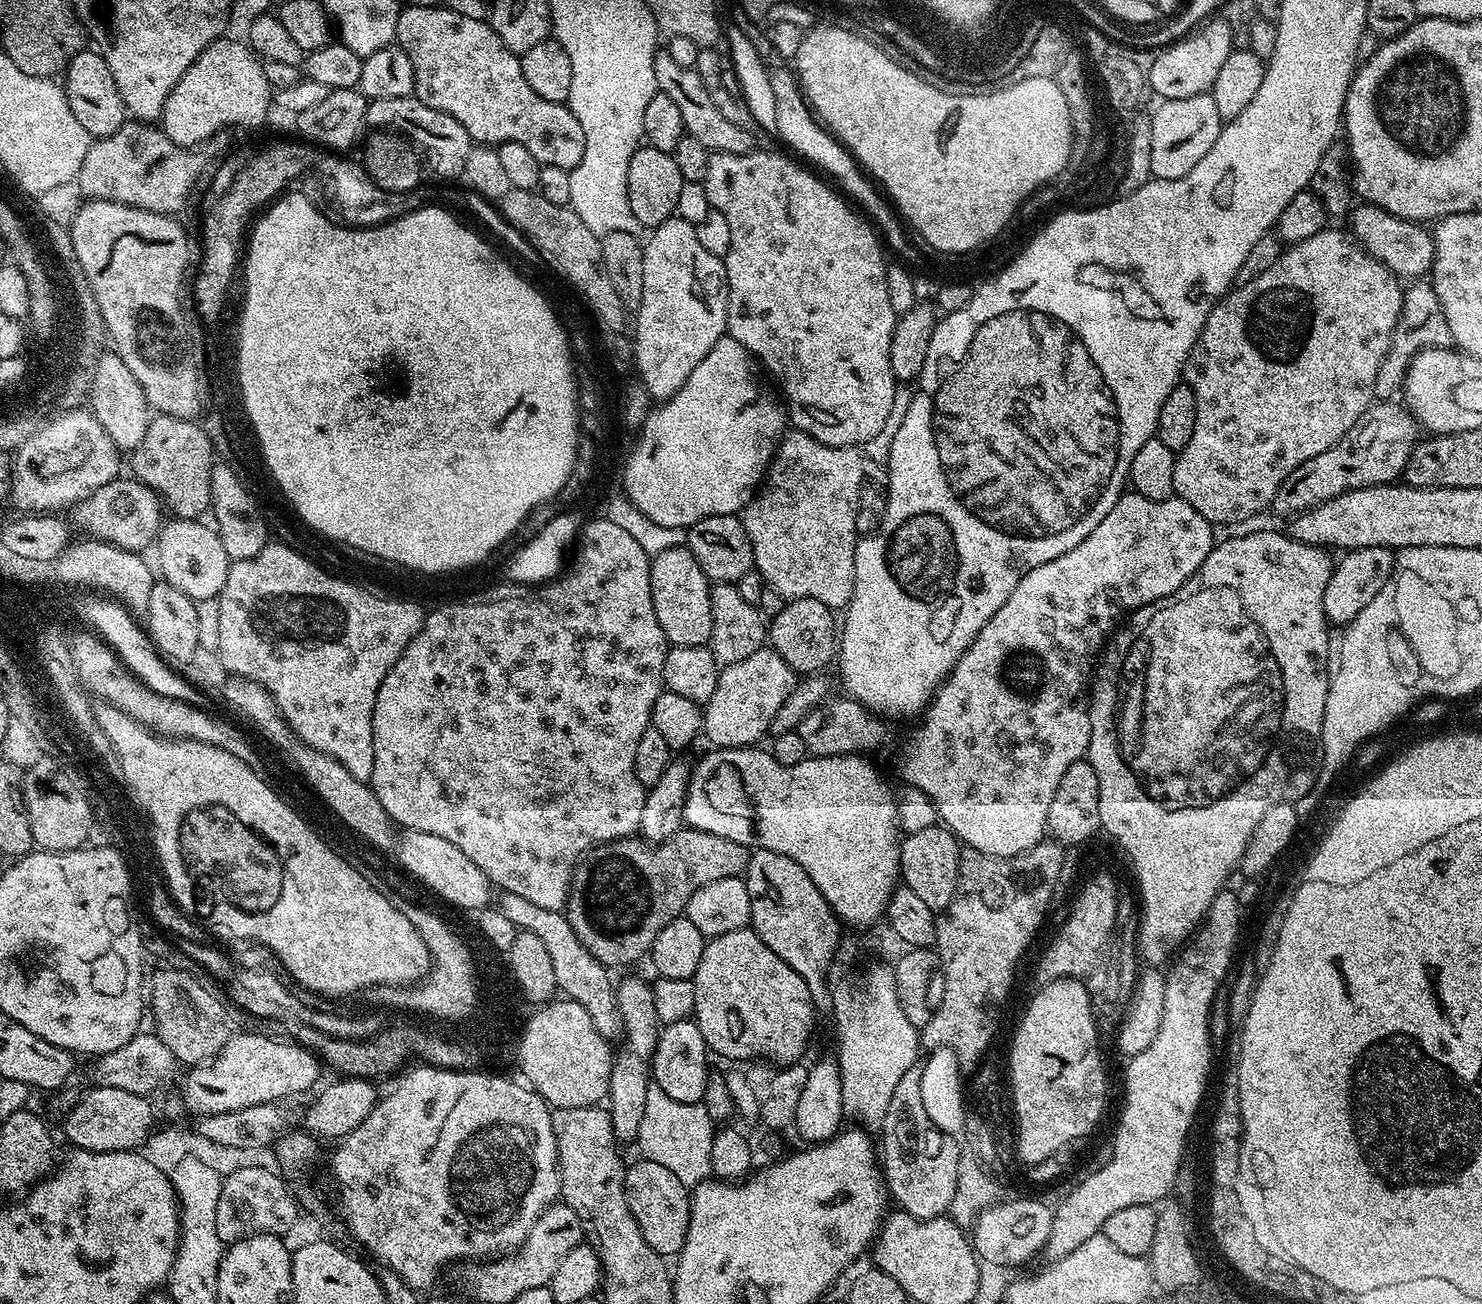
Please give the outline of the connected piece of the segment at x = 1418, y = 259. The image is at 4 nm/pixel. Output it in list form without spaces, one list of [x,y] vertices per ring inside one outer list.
[[[1360,202],[1347,213],[1346,221],[1352,227],[1350,236],[1355,243],[1359,244],[1373,260],[1384,264],[1397,278],[1420,278],[1429,271],[1432,266],[1432,255],[1435,254],[1431,235],[1423,232],[1419,223],[1402,220],[1398,216],[1391,216],[1388,212],[1374,207],[1373,204]]]

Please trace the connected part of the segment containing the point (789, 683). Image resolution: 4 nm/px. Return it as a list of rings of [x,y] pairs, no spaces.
[[[768,646],[759,648],[750,658],[742,658],[742,662],[723,665],[718,686],[703,709],[703,735],[708,735],[709,742],[717,749],[755,745],[756,739],[771,729],[772,719],[797,683],[792,665]]]

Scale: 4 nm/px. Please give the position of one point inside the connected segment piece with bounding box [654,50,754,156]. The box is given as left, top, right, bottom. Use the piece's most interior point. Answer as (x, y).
(703, 119)

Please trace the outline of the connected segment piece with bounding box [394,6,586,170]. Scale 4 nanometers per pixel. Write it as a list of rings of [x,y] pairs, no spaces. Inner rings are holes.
[[[404,6],[399,9],[394,40],[414,66],[414,95],[426,102],[426,106],[442,114],[450,114],[450,118],[458,118],[477,145],[499,146],[506,142],[520,142],[526,150],[530,150],[530,154],[534,154],[534,158],[538,158],[541,166],[571,170],[582,162],[586,154],[586,134],[582,134],[578,118],[574,118],[567,104],[546,102],[546,98],[538,98],[538,94],[534,94],[530,82],[526,82],[526,74],[522,74],[520,56],[511,52],[502,38],[494,34],[491,24],[483,19],[463,16],[447,6]]]

